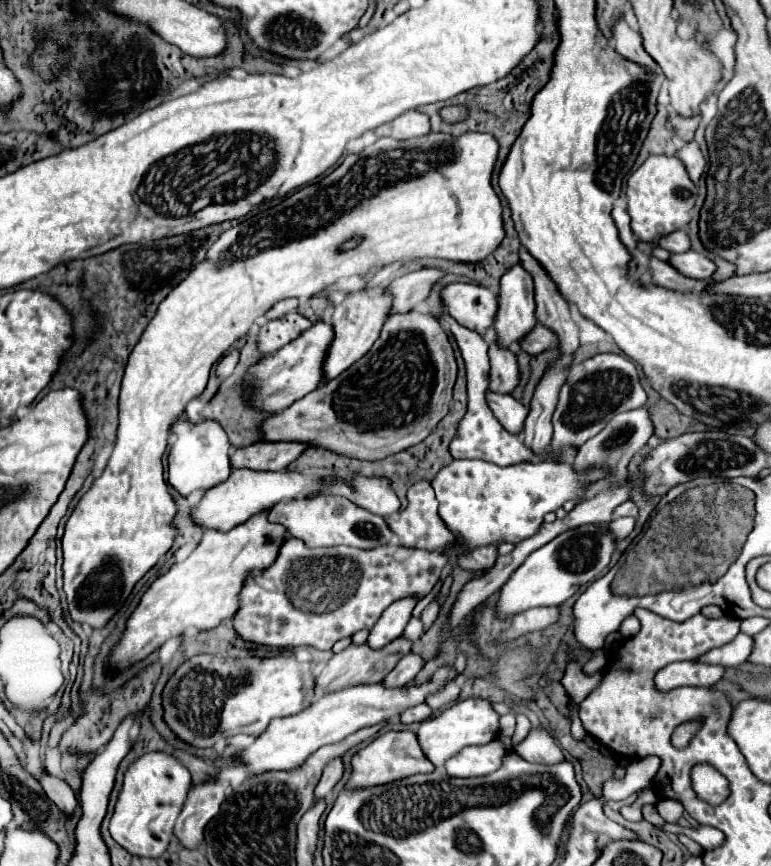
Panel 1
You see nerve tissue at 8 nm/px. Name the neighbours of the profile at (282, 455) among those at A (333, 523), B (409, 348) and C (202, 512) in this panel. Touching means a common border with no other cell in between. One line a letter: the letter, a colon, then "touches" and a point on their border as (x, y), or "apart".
A: apart
B: touches (290, 440)
C: touches (257, 469)

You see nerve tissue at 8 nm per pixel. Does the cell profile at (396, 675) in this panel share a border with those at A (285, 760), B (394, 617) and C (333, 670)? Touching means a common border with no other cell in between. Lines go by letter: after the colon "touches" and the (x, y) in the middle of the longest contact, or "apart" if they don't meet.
A: touches (396, 686)
B: apart
C: touches (396, 664)

